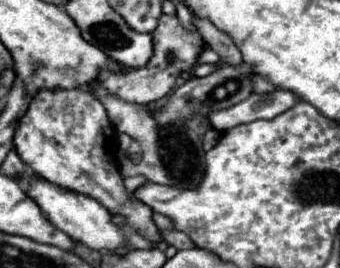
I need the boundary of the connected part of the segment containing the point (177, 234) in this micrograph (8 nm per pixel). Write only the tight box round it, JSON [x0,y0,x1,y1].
[162,230,196,250]

